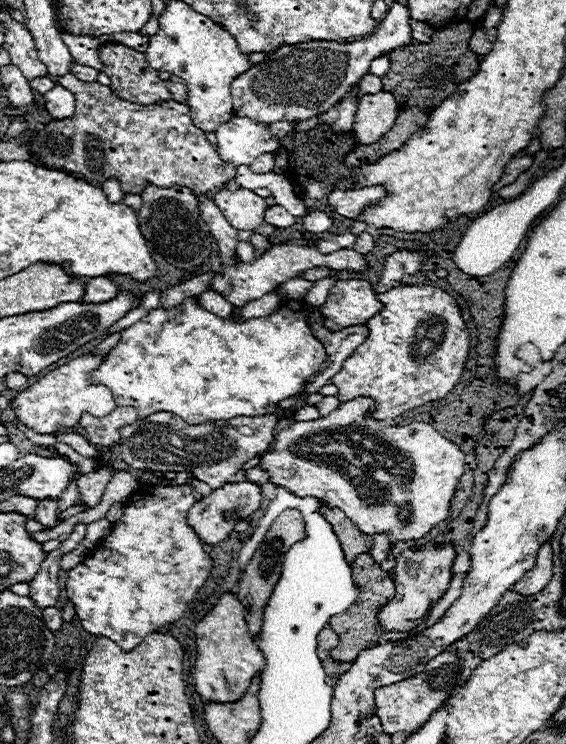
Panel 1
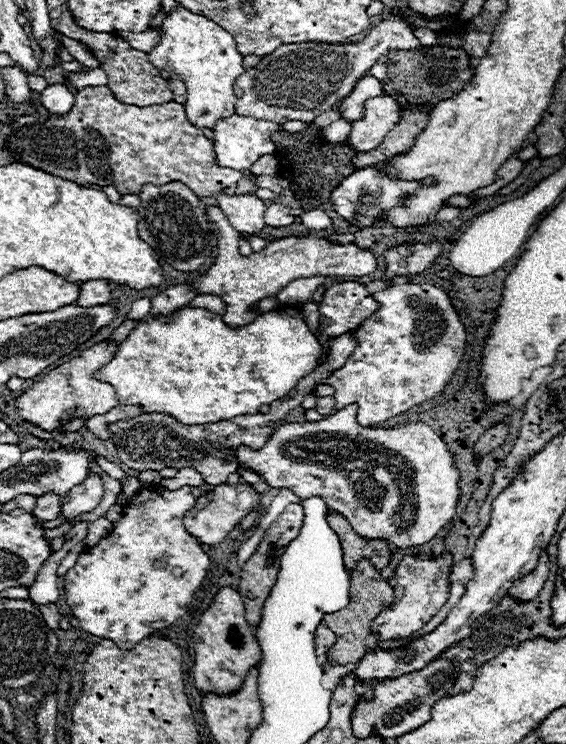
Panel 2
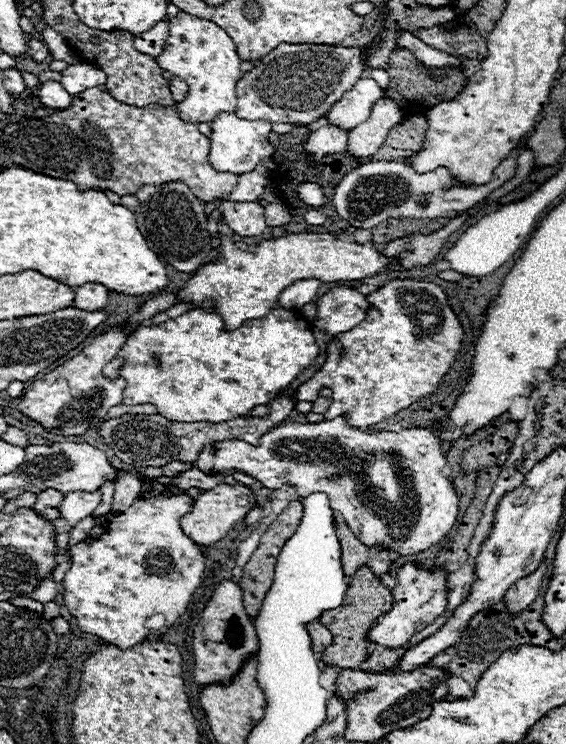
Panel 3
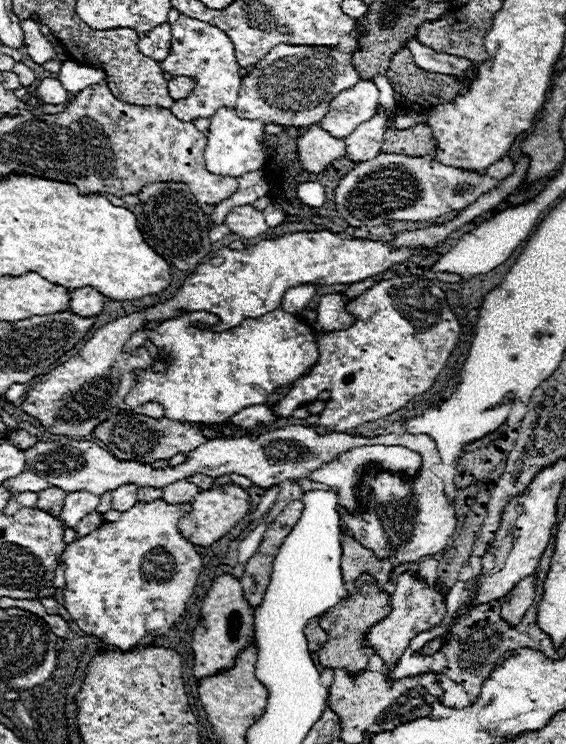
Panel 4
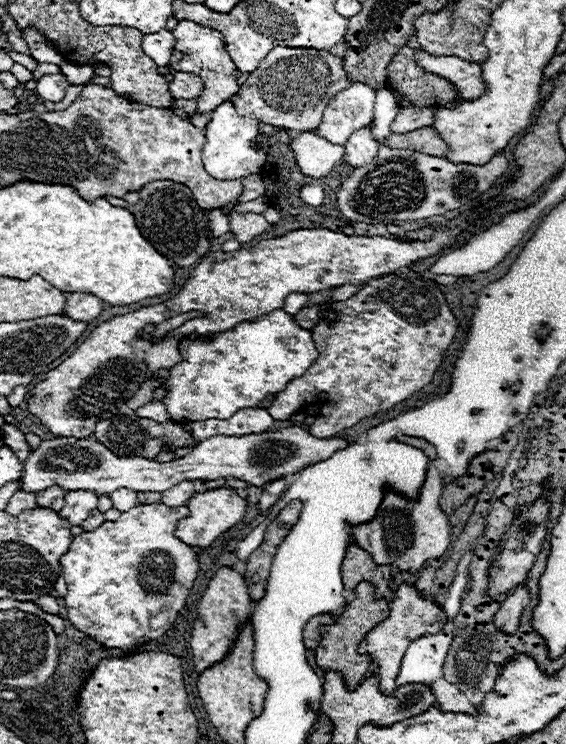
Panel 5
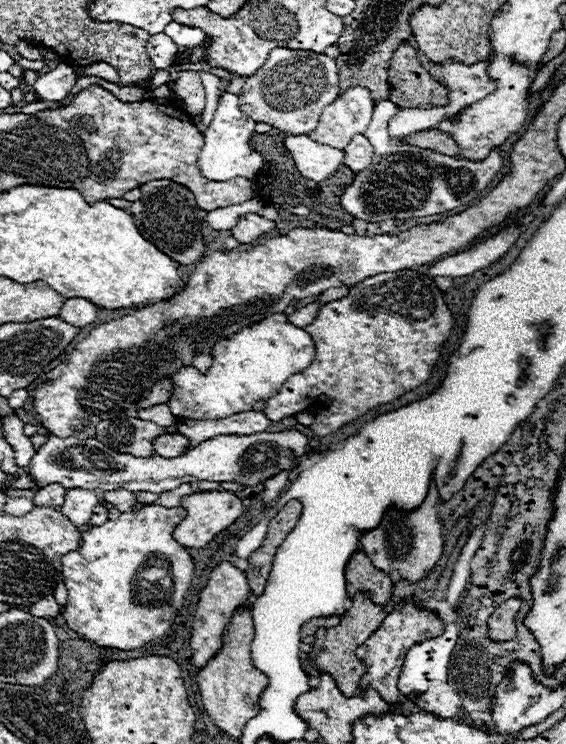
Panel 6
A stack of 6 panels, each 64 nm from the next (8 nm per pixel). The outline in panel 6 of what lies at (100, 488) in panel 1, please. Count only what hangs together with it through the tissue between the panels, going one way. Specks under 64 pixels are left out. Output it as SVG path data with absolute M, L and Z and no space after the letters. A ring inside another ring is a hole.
M70 488L66 490L66 502L62 504L62 514L70 518L74 526L84 526L88 524L94 506L98 504L98 494L94 490L84 490L84 488Z

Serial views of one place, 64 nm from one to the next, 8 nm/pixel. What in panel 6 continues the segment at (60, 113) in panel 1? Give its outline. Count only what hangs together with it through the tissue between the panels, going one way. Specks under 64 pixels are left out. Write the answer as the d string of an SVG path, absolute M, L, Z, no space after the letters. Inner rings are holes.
M58 64L54 70L38 76L34 90L40 100L58 102L58 100L64 100L72 92L76 80L78 80L78 76L74 74L72 66Z

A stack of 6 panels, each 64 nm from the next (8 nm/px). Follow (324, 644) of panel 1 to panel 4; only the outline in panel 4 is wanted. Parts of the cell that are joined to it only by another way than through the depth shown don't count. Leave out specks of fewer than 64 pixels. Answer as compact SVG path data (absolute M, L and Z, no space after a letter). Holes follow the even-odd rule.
M312 618L308 624L306 624L306 638L308 638L308 648L312 650L312 652L316 652L316 650L320 650L324 644L326 644L326 640L328 640L328 636L326 636L326 632L320 628L320 618Z

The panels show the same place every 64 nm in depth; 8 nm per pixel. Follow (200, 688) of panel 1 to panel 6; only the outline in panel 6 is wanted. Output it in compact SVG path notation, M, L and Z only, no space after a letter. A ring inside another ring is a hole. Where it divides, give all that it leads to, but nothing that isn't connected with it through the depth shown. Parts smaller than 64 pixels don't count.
M226 560L214 566L208 584L200 592L200 600L198 600L198 606L196 606L196 616L194 616L194 622L192 622L190 646L192 646L192 652L194 652L194 664L198 668L202 668L220 650L222 634L226 630L226 624L232 618L234 608L244 604L248 600L248 596L250 596L248 580L246 580L246 574L240 568L232 566Z

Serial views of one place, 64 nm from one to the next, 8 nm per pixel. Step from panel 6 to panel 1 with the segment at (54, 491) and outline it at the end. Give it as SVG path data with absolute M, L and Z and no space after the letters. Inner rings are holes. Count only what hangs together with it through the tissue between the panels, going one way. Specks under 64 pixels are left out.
M56 498L38 500L36 512L34 512L34 516L32 516L36 522L52 528L52 526L56 524L56 516L58 516L58 500L56 500Z

